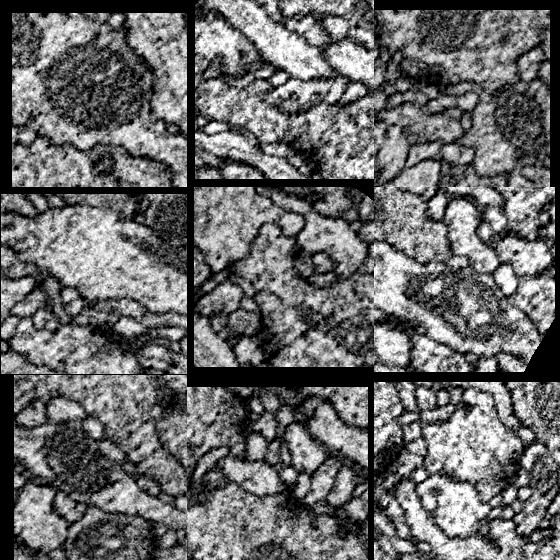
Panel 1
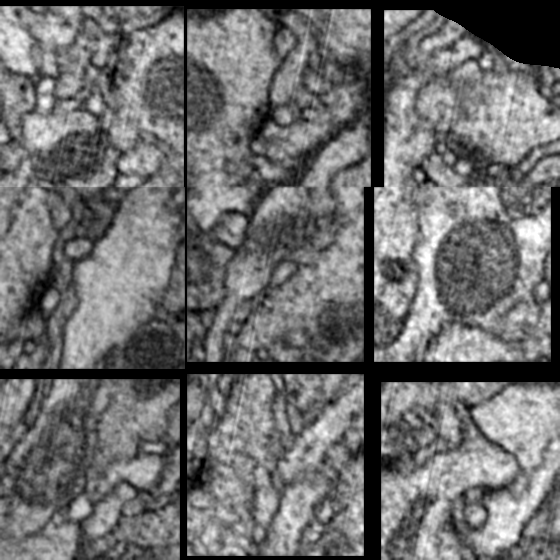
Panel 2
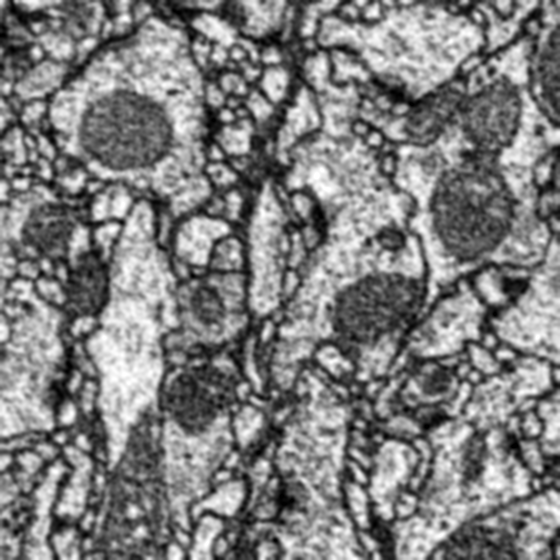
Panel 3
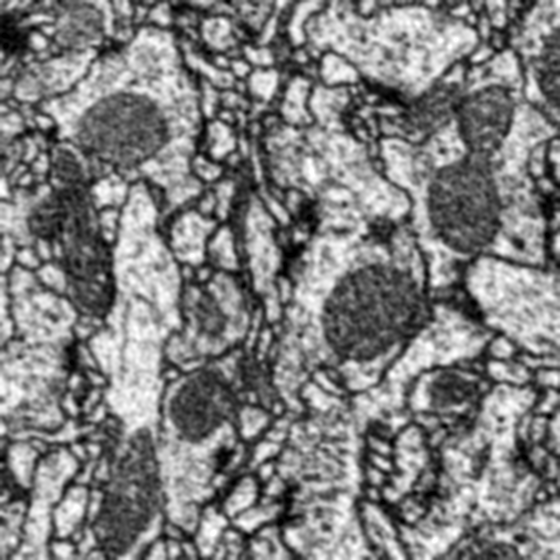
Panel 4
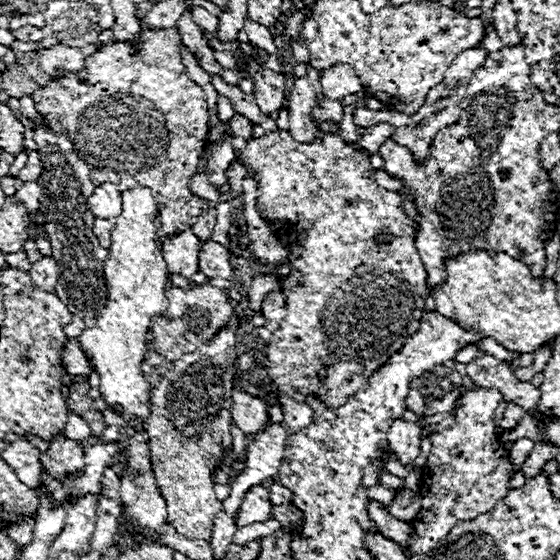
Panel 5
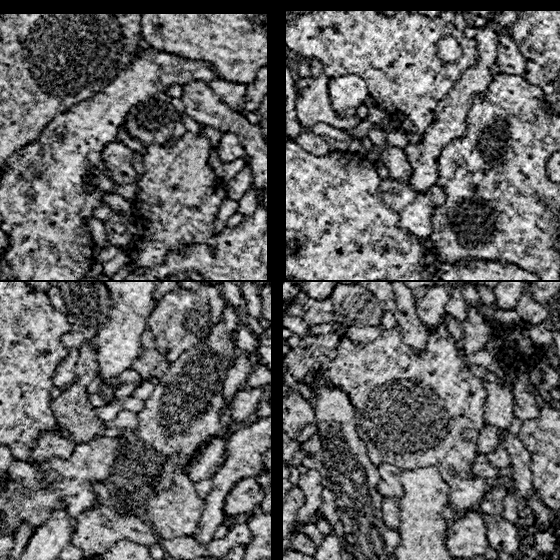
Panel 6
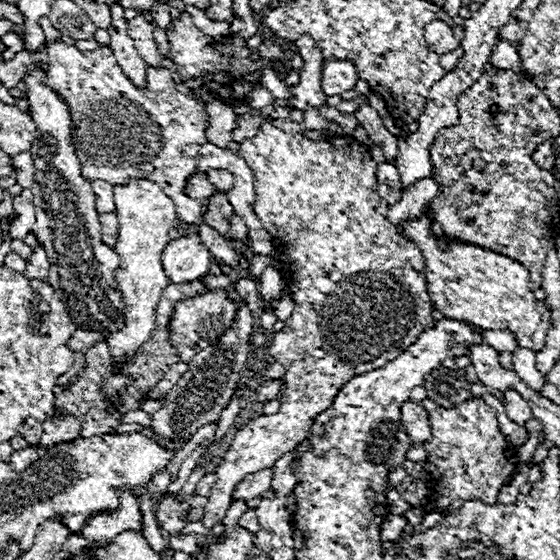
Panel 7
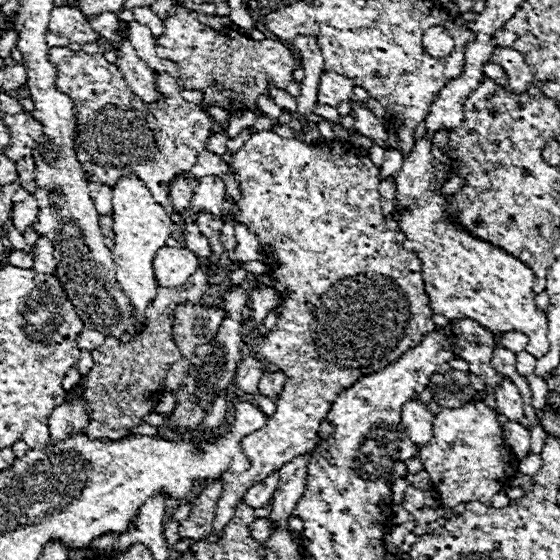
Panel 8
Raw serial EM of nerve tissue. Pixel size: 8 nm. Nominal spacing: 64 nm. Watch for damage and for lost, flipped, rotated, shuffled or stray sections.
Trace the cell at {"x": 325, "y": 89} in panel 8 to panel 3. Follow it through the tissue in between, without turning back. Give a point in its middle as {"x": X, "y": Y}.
{"x": 344, "y": 68}

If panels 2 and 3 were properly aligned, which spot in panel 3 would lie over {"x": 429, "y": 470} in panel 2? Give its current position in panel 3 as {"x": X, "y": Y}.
{"x": 475, "y": 402}

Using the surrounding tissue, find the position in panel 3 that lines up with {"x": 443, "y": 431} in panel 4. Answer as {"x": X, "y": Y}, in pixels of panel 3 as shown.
{"x": 435, "y": 424}

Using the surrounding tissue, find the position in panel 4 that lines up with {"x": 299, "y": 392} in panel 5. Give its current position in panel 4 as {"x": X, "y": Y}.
{"x": 301, "y": 393}

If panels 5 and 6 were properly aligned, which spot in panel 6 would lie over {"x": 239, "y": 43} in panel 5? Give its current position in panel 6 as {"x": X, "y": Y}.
{"x": 515, "y": 324}

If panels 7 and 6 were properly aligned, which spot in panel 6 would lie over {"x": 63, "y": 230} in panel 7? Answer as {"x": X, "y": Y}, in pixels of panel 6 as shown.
{"x": 350, "y": 512}

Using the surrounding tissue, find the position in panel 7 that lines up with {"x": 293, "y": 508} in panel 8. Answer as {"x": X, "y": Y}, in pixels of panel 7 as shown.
{"x": 289, "y": 497}

